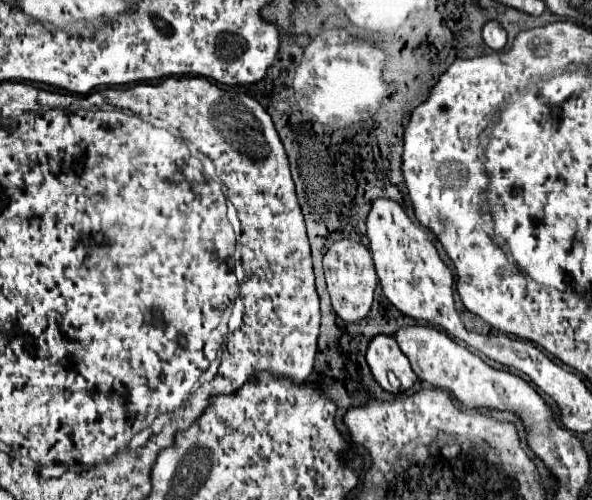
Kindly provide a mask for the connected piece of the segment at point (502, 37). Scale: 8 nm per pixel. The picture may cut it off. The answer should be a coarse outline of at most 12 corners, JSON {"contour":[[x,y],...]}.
{"contour":[[488,21],[482,35],[494,51],[504,49],[506,31],[498,21]]}

